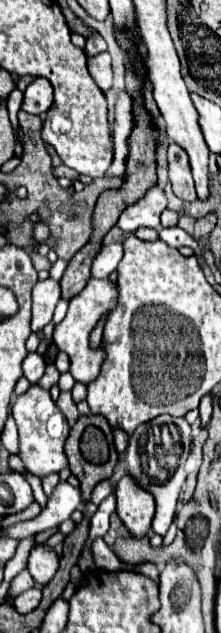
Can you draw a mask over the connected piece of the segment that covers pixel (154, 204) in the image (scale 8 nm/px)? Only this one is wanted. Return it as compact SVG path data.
M151 187L143 199L139 199L135 205L129 205L125 213L121 213L117 225L123 231L137 231L139 227L151 227L161 229L161 213L167 207L165 193L159 187Z

